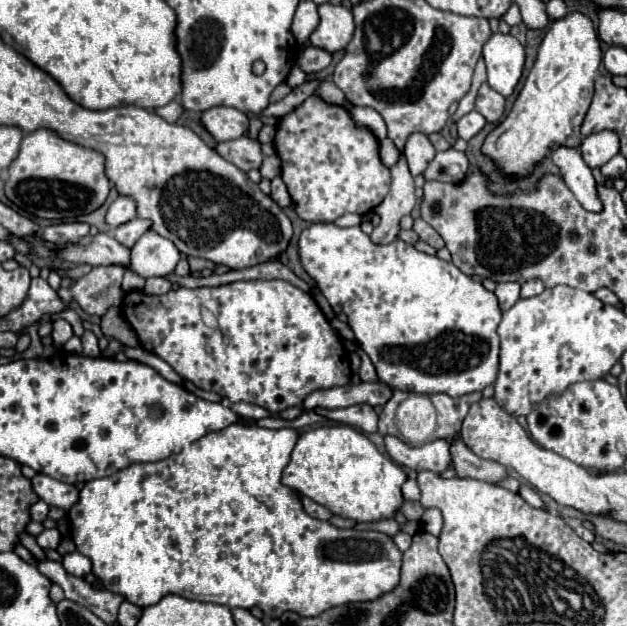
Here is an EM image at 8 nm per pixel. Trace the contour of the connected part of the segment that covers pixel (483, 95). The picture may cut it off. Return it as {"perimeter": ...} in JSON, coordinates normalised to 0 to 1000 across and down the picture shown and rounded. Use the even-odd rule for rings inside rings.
{"perimeter":[[[777,131],[767,134],[764,141],[764,150],[761,150],[761,160],[758,160],[758,176],[767,179],[777,195],[793,195],[799,185],[802,185],[802,176],[805,176],[805,157],[789,147]]]}

